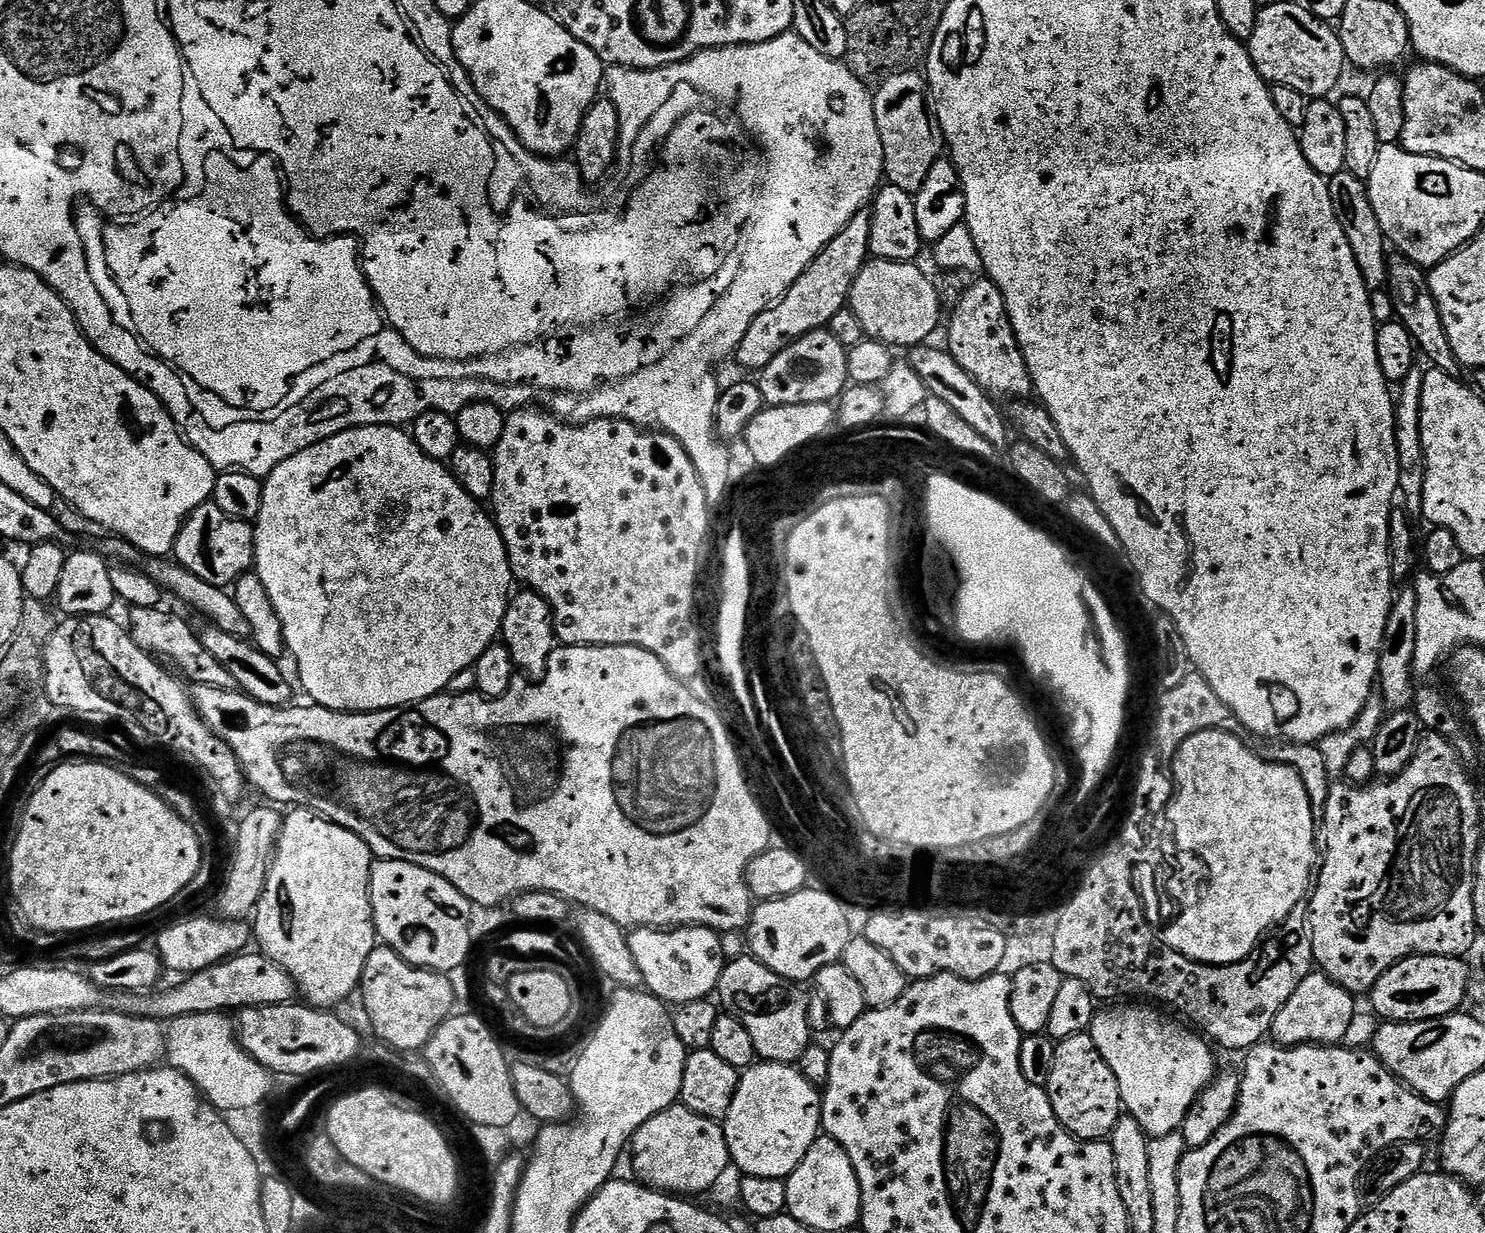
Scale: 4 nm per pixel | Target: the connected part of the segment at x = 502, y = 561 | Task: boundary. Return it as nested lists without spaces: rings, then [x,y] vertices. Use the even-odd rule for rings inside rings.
[[[371,424],[351,428],[319,440],[314,446],[286,458],[263,481],[262,510],[254,521],[256,529],[256,577],[266,586],[270,602],[282,622],[287,655],[296,659],[300,684],[308,691],[313,705],[335,712],[385,712],[391,708],[408,708],[426,698],[441,695],[451,680],[459,681],[466,669],[492,644],[497,643],[504,627],[508,601],[513,595],[514,577],[508,551],[495,519],[481,501],[475,500],[452,476],[441,461],[418,450],[411,435],[395,424]]]

